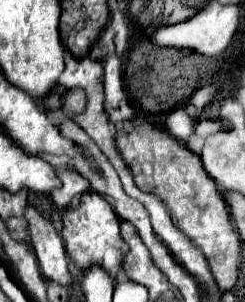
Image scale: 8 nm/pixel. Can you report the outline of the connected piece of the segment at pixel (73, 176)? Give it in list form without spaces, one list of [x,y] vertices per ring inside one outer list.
[[[60,170],[60,180],[62,180],[62,188],[54,190],[52,194],[52,200],[60,210],[68,208],[74,196],[82,196],[84,192],[88,192],[88,180],[82,178],[76,170]]]

